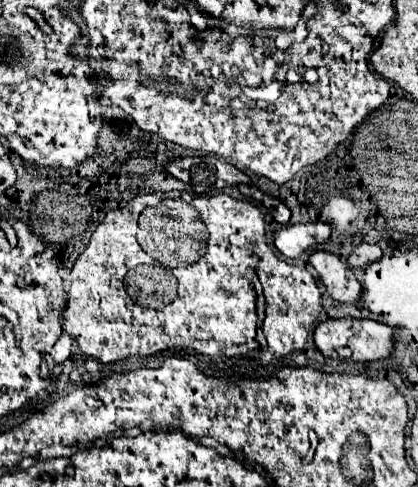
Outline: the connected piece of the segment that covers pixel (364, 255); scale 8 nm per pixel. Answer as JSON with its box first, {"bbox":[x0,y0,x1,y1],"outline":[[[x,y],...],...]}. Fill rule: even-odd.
{"bbox":[348,243,382,269],"outline":[[[362,243],[348,257],[348,265],[364,269],[364,265],[368,265],[368,263],[380,259],[380,257],[382,257],[382,251],[380,251],[378,245],[374,245],[374,243]]]}

